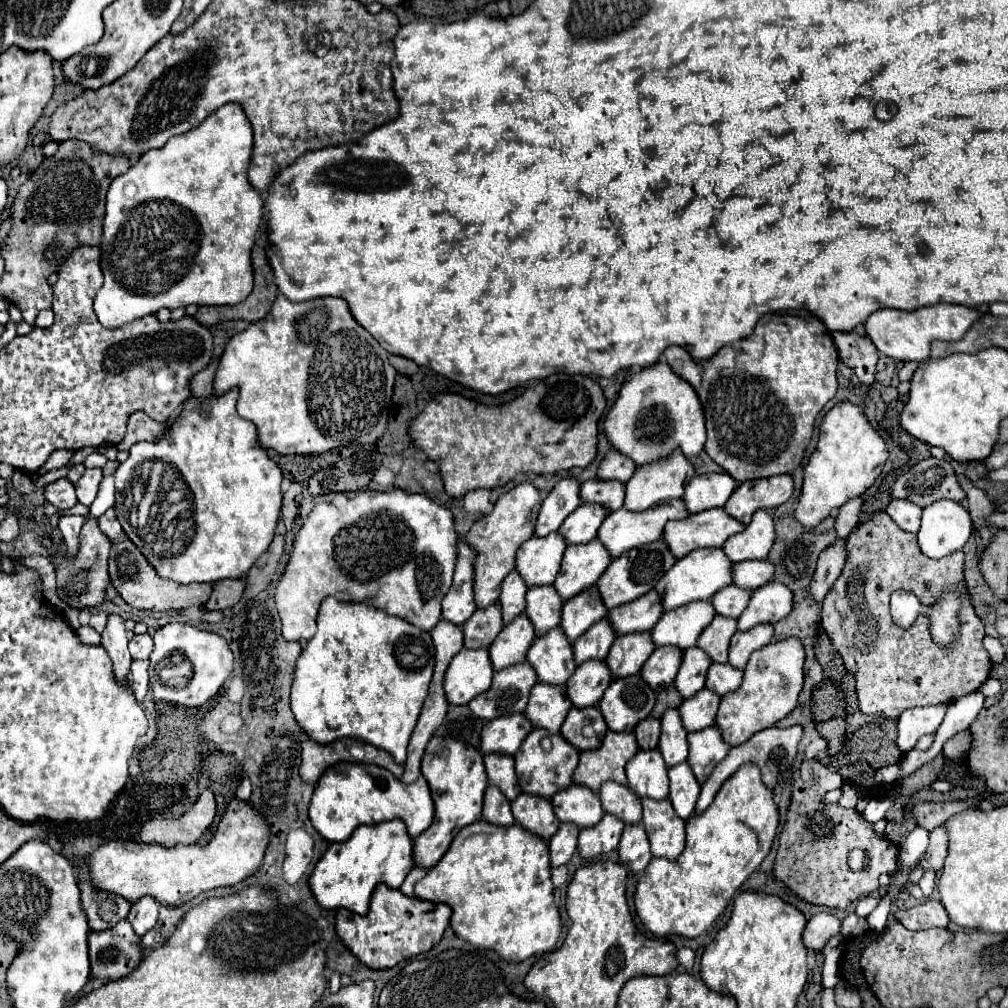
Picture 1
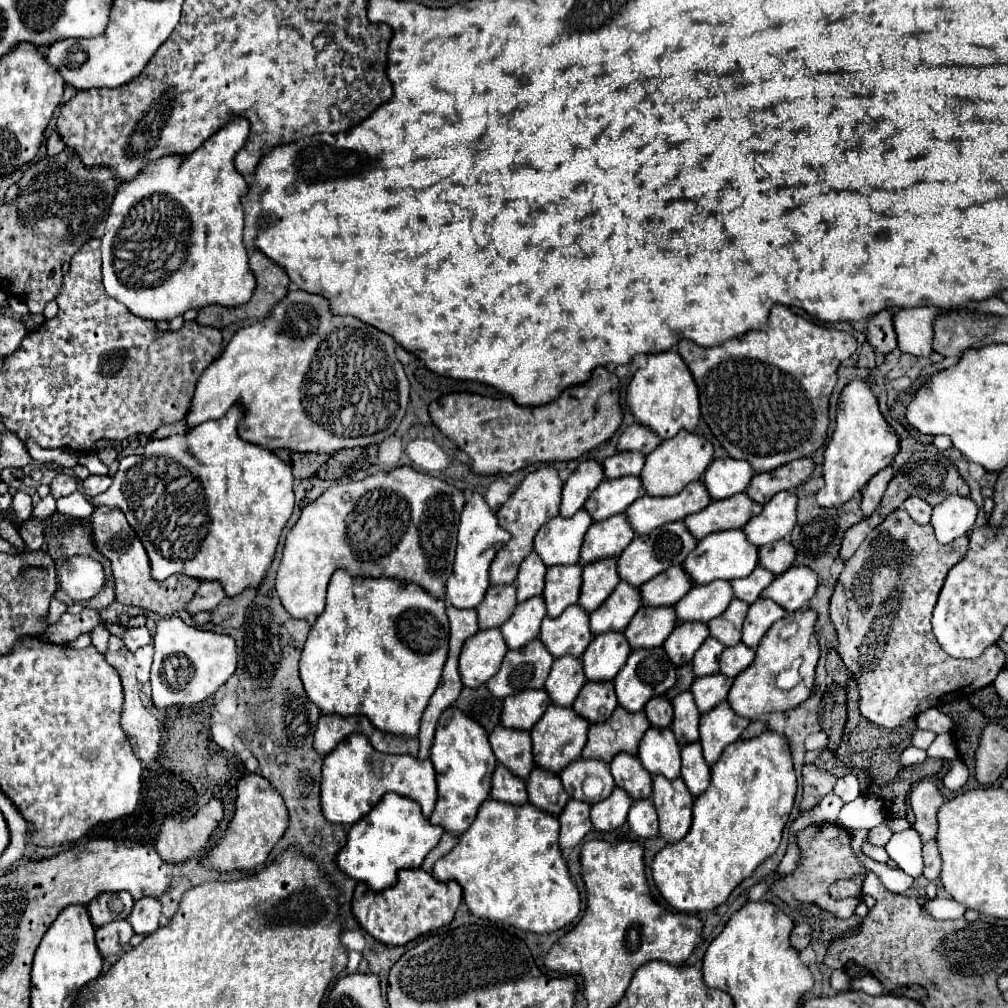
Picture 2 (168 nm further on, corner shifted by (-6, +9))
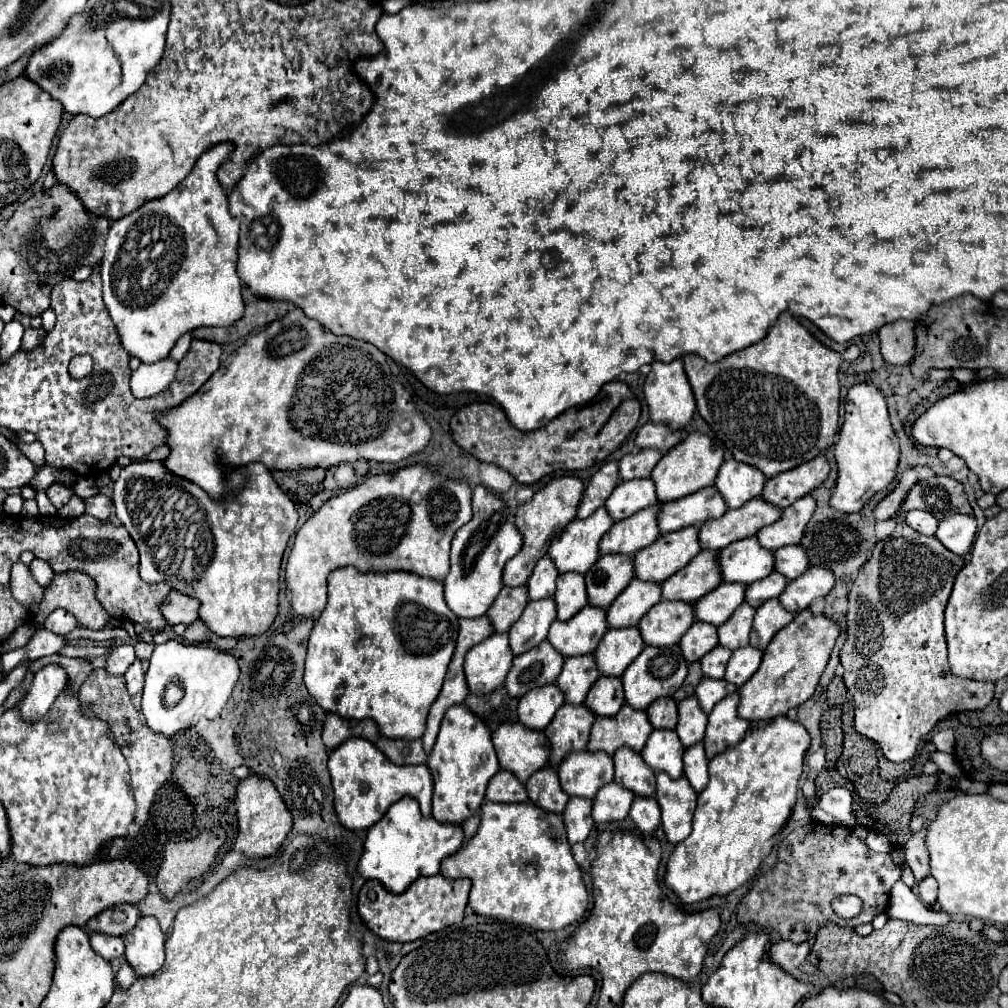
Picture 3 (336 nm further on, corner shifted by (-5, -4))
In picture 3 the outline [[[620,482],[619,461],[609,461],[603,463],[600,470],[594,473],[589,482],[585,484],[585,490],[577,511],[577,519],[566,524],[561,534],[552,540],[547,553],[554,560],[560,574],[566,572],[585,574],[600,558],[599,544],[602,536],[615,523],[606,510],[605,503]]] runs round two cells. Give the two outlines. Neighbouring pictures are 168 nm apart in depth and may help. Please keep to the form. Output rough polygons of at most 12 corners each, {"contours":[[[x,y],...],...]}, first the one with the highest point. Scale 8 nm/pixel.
{"contours":[[[609,461],[585,484],[577,519],[587,519],[621,482]],[[606,507],[574,519],[548,555],[561,573],[585,574],[614,525]]]}

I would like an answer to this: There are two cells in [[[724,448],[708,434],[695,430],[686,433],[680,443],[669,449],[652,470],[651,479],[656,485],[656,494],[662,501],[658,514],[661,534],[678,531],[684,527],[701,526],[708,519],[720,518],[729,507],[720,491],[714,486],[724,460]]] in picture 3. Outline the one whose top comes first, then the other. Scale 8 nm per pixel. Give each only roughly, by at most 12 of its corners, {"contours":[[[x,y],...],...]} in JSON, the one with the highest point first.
{"contours":[[[686,433],[652,470],[663,503],[714,486],[724,448]],[[716,486],[662,504],[665,534],[708,519],[728,508]]]}

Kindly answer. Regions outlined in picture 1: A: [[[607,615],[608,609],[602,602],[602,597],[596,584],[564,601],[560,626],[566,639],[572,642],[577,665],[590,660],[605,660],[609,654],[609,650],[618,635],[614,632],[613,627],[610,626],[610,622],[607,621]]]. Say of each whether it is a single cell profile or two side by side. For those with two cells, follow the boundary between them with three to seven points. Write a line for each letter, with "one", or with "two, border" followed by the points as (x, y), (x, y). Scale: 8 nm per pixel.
A: two, border (605, 618), (600, 618), (572, 642)

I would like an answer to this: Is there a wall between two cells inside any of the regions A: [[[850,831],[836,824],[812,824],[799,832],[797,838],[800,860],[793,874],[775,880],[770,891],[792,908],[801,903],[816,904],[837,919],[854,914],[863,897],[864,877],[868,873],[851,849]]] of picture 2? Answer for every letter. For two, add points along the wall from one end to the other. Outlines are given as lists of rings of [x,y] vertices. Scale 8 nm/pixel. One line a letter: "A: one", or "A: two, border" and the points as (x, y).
A: two, border (863, 877), (856, 874), (839, 878), (828, 887), (828, 893), (834, 899), (861, 897)

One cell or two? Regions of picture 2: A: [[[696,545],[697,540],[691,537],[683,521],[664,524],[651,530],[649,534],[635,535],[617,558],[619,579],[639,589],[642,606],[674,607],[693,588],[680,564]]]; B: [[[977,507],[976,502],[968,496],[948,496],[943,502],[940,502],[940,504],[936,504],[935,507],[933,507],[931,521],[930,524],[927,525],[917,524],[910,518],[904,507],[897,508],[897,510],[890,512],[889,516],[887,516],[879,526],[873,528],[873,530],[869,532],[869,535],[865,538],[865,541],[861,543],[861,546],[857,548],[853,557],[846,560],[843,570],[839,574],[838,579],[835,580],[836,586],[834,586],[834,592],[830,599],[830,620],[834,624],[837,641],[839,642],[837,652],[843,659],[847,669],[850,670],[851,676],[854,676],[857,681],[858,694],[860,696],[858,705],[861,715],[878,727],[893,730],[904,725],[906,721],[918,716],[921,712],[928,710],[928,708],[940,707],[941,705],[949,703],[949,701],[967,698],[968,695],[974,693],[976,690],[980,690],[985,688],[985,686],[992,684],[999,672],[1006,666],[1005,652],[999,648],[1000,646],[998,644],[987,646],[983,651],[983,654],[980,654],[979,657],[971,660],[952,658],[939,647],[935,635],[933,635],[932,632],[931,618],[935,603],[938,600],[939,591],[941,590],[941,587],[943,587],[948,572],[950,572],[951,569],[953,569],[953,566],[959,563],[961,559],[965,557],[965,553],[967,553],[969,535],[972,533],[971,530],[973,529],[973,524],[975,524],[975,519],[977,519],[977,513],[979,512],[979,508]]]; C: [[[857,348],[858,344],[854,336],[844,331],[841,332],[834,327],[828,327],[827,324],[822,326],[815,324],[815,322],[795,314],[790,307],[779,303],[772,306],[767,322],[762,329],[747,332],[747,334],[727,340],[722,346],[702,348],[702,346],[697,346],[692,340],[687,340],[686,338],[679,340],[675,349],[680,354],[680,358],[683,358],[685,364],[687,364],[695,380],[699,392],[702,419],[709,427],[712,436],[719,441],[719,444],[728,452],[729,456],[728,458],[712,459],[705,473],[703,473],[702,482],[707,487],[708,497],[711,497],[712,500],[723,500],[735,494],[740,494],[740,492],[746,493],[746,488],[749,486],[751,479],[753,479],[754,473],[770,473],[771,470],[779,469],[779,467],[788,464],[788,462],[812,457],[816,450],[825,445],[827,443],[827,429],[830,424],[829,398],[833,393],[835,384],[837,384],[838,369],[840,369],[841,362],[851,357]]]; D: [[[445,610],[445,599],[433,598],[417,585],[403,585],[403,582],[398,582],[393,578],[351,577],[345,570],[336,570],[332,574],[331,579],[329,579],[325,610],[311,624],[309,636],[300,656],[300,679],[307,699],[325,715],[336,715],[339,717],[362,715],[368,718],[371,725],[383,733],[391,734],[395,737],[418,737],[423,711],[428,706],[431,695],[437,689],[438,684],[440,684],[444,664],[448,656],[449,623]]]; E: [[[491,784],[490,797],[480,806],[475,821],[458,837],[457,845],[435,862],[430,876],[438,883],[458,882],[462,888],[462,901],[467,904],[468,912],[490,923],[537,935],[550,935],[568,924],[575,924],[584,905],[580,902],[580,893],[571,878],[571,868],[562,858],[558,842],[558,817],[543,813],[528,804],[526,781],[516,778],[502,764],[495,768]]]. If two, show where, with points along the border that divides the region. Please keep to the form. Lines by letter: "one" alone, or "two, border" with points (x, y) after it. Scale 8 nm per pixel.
A: two, border (679, 565), (672, 565), (637, 588)
B: two, border (930, 524), (934, 538), (940, 544), (948, 543), (963, 535), (968, 536)
C: two, border (729, 457), (743, 459), (750, 466), (753, 473)
D: one
E: two, border (490, 798), (502, 801), (505, 804), (520, 805), (527, 803)

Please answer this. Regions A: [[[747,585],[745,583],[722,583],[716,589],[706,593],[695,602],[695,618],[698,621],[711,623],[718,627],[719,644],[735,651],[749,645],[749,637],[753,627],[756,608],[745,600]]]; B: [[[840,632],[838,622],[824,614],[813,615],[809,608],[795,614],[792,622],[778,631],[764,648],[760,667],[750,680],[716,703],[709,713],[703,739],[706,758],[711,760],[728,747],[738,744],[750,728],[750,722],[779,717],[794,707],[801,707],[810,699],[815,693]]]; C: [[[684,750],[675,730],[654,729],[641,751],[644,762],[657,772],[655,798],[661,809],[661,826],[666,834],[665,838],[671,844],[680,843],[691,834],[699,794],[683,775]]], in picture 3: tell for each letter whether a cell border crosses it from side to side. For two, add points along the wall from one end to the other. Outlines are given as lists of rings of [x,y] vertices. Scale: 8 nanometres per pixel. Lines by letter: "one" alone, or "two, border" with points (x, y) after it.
A: two, border (744, 599), (731, 614), (718, 627)
B: two, border (737, 689), (739, 695), (737, 711), (744, 718), (751, 721)
C: two, border (657, 772), (663, 771), (672, 778), (678, 778), (682, 775)

